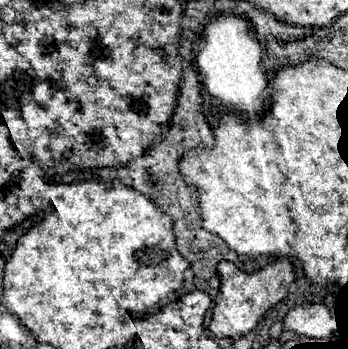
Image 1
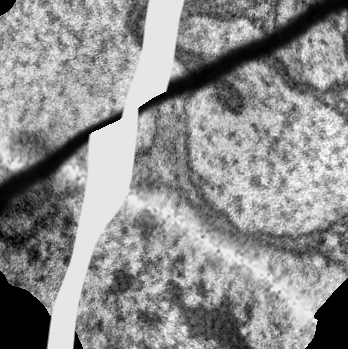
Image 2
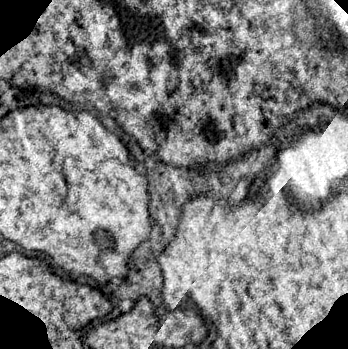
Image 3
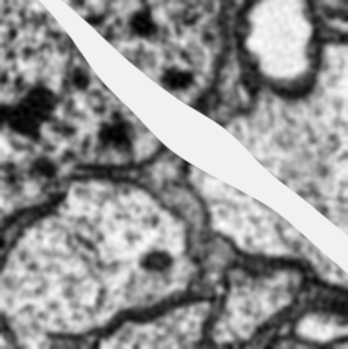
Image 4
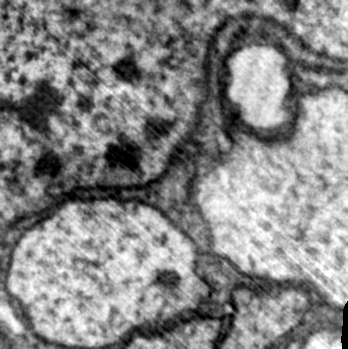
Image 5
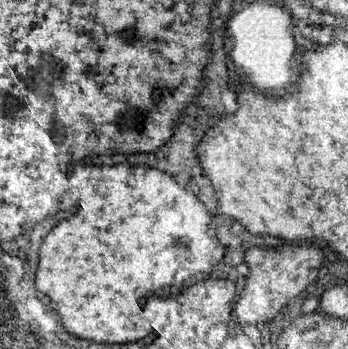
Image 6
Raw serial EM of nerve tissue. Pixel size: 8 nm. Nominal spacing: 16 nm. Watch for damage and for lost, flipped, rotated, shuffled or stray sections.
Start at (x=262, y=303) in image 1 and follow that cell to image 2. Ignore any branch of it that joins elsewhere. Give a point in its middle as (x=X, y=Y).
(x=223, y=45)

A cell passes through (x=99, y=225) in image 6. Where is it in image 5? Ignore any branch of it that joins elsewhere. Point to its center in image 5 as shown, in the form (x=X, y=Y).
(x=100, y=268)

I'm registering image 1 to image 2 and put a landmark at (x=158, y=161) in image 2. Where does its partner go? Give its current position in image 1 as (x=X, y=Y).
(x=162, y=163)

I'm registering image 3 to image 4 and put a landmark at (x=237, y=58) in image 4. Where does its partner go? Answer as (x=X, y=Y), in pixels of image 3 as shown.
(x=266, y=158)

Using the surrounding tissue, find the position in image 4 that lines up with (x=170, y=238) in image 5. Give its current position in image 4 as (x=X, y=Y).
(x=161, y=219)

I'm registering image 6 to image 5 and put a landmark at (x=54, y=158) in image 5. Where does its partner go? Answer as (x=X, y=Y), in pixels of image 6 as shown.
(x=62, y=127)

